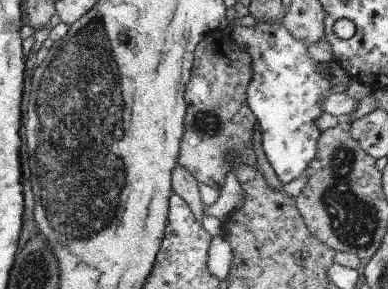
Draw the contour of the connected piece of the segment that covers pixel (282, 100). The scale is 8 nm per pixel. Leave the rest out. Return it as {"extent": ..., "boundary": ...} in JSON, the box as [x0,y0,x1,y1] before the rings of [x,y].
{"extent":[228,19,332,184],"boundary":[[[276,19],[273,22],[256,20],[255,26],[252,27],[234,26],[228,29],[233,44],[239,48],[243,46],[251,56],[253,78],[246,90],[247,108],[251,109],[257,118],[258,128],[262,134],[262,147],[267,160],[284,184],[305,173],[307,166],[316,155],[318,140],[322,133],[316,120],[323,114],[321,102],[332,93],[331,83],[318,70],[319,63],[308,56],[307,48],[309,46],[305,42],[293,38],[286,28],[281,19]]]}

